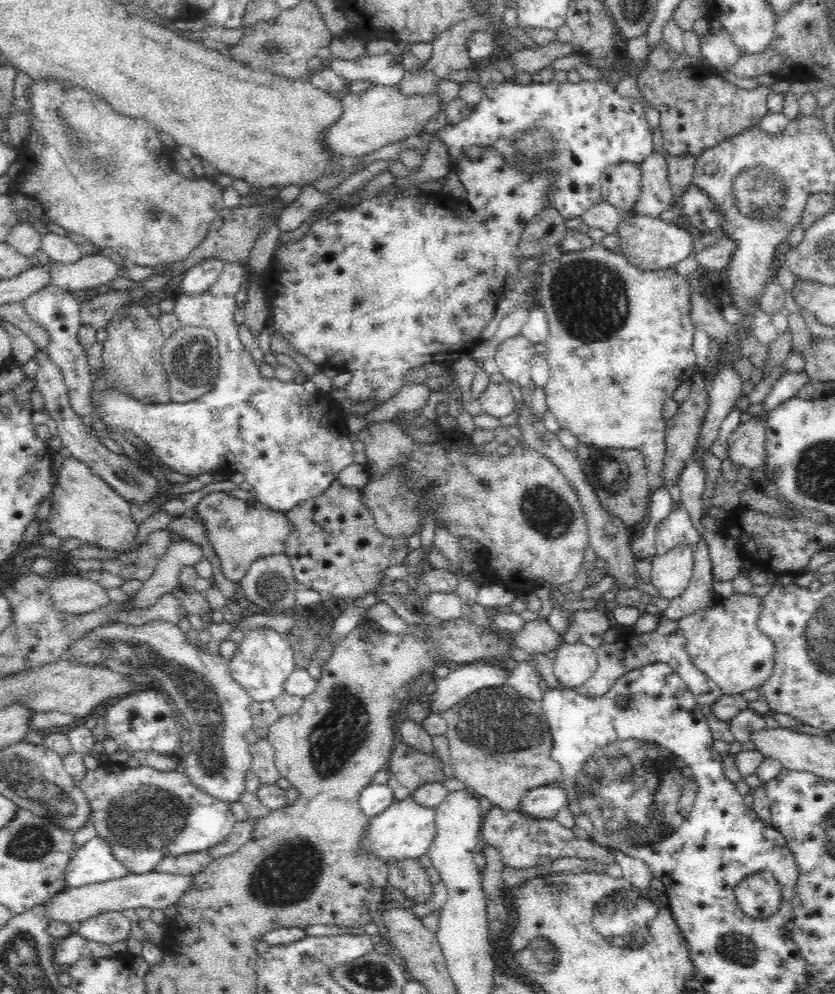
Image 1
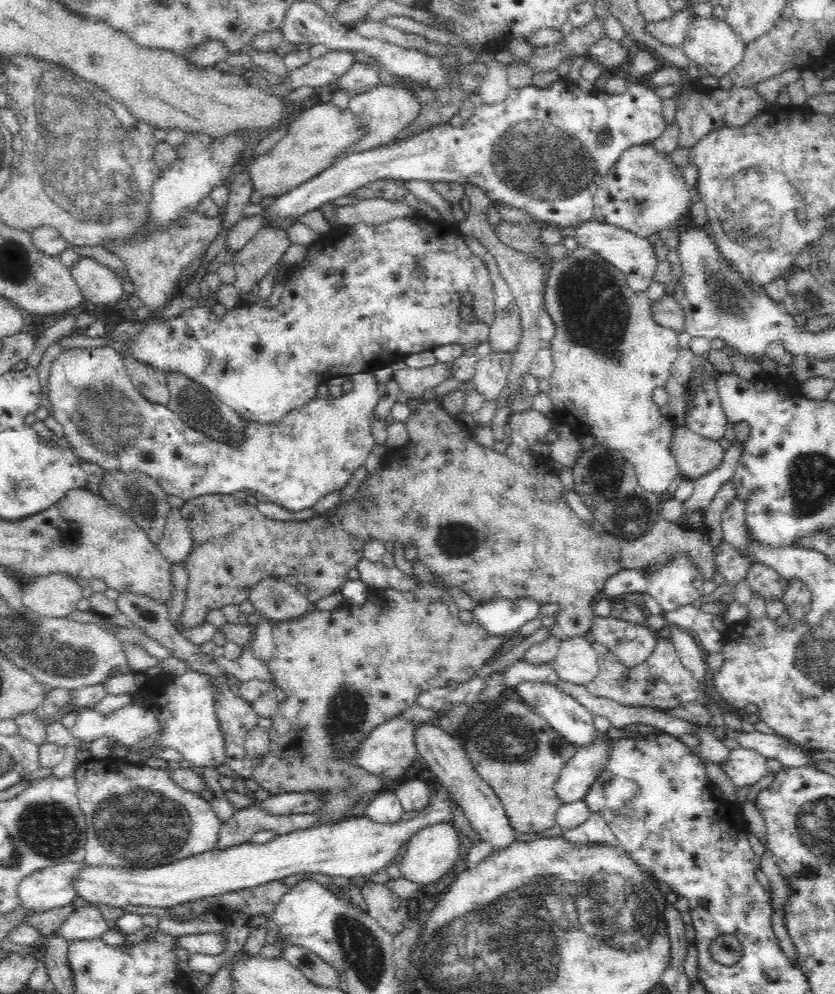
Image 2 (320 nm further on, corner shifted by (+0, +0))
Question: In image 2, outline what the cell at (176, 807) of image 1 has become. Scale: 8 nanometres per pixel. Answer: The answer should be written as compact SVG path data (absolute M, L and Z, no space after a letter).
M92 759L80 762L76 770L74 770L72 778L76 781L77 800L86 815L88 823L87 843L85 844L85 862L88 865L109 867L121 866L126 868L153 867L154 865L168 864L175 862L175 860L202 854L203 852L214 849L216 842L218 842L219 832L223 822L213 811L211 801L202 797L201 794L194 794L193 792L188 792L180 788L176 782L172 781L171 775L166 769L149 768L149 766L144 764L120 764L120 762L112 762L109 766L106 760Z

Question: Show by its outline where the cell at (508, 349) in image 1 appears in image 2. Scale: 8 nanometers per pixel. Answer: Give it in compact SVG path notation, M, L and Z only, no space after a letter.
M504 309L489 326L488 341L494 352L516 352L522 334L521 316Z

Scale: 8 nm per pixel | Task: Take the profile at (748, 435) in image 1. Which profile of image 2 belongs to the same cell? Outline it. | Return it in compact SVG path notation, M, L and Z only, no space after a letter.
M684 425L673 428L670 450L679 473L692 480L718 468L725 453L718 440L704 438Z

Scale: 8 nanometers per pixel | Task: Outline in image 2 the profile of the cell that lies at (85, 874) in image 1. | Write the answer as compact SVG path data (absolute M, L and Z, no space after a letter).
M65 862L47 866L28 875L17 886L19 906L43 913L70 904L77 896L72 881L86 862Z

